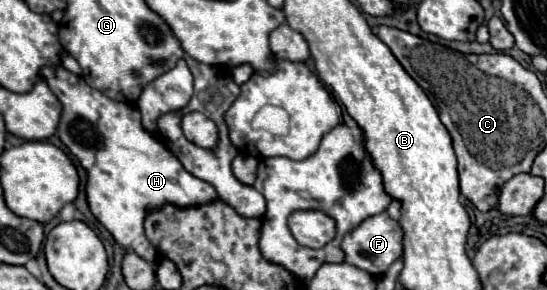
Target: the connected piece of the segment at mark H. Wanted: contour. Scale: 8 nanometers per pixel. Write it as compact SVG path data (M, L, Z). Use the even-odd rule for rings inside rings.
M64 66L44 68L42 76L46 78L50 90L58 96L58 100L64 106L60 126L58 126L58 136L64 142L64 146L70 150L70 154L76 156L88 172L86 196L88 196L92 214L106 226L106 230L114 236L114 240L120 246L124 246L130 252L136 252L146 262L158 262L160 256L156 254L156 250L152 248L152 244L148 242L148 238L144 234L146 214L162 210L166 204L172 204L178 208L208 204L218 198L216 188L212 184L192 176L190 172L186 172L184 166L180 162L176 162L172 152L152 132L144 130L144 126L140 122L140 112L136 106L132 106L132 104L128 106L124 102L110 100L102 92L96 92L94 88L90 88L80 76L68 72Z

